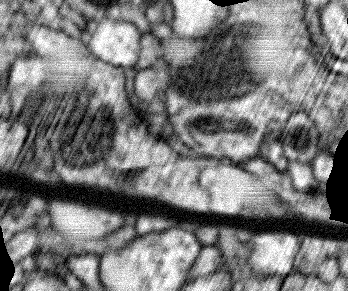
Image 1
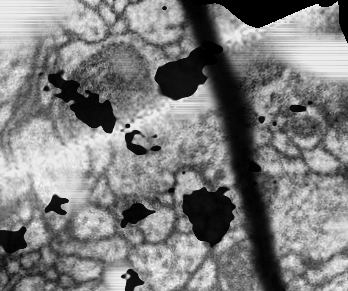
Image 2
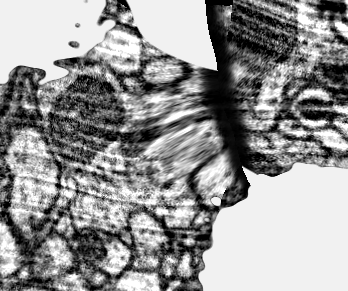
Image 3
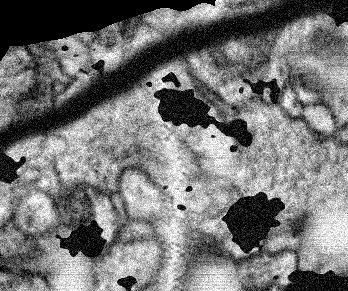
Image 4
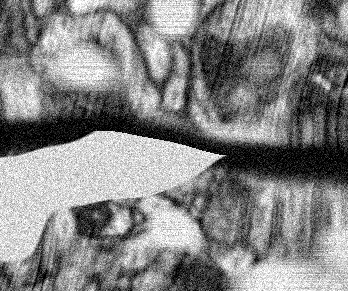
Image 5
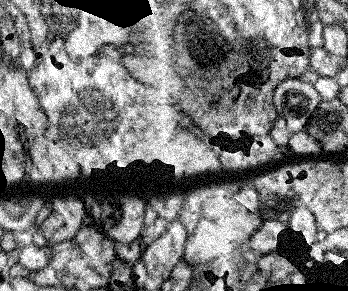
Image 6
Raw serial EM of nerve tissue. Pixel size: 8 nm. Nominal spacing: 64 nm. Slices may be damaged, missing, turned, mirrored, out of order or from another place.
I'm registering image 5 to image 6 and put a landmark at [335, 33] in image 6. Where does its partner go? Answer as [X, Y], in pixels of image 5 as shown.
[343, 19]

